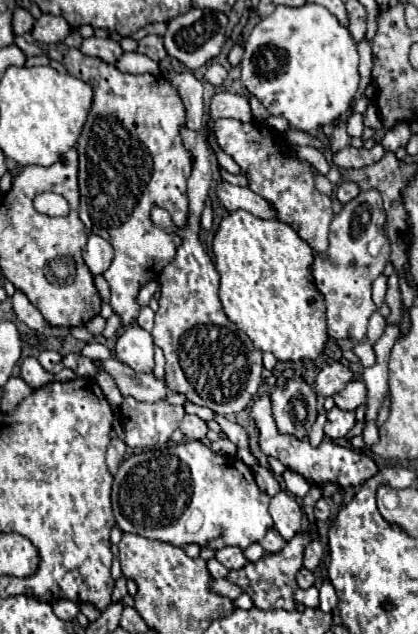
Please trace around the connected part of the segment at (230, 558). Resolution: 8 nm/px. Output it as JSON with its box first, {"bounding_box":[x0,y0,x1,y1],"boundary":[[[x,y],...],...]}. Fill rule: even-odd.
{"bounding_box":[217,547,249,569],"boundary":[[[223,547],[221,551],[217,551],[217,561],[221,561],[227,569],[241,569],[245,567],[249,561],[243,555],[241,547]]]}

